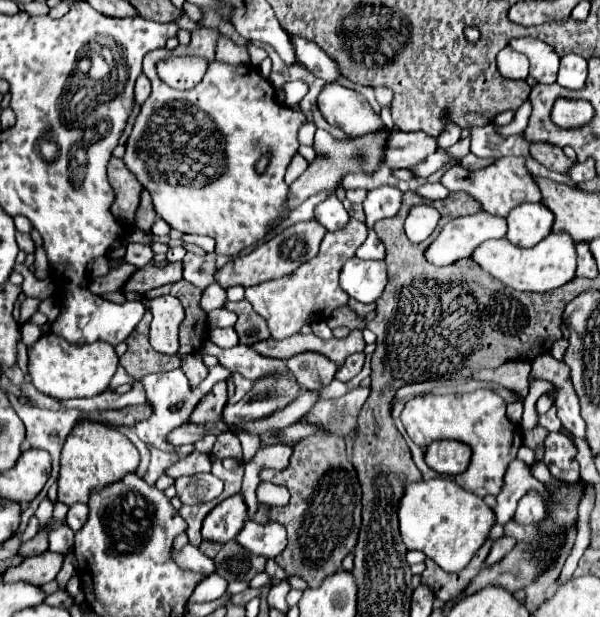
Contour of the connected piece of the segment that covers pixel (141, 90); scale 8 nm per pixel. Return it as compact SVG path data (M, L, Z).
M143 74L137 78L137 84L135 84L135 102L137 104L143 104L151 94L151 84L149 84L149 78L145 78Z

